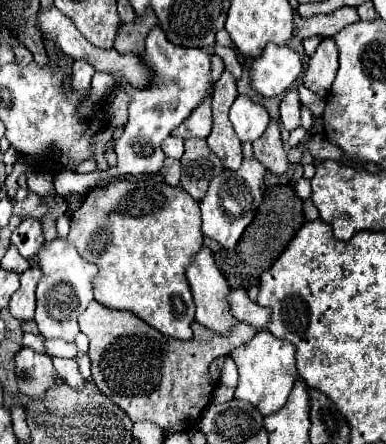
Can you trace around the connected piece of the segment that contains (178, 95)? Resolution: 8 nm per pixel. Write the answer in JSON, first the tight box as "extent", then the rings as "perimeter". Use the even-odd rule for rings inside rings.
{"extent":[115,27,209,175],"perimeter":[[[155,27],[147,41],[145,41],[145,53],[143,61],[151,67],[155,73],[155,79],[149,89],[137,91],[129,85],[125,85],[127,93],[131,95],[129,105],[129,119],[123,129],[123,135],[117,139],[115,153],[117,153],[117,175],[149,175],[149,173],[161,173],[165,153],[161,151],[161,143],[165,137],[181,125],[187,115],[201,103],[201,99],[209,93],[209,53],[207,49],[187,49],[177,47],[169,43],[161,31],[161,27]]]}

